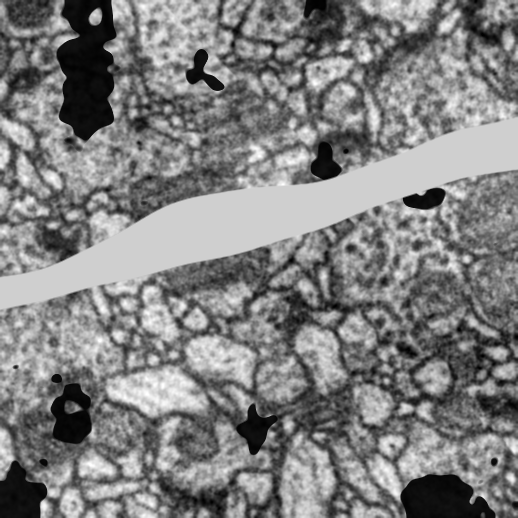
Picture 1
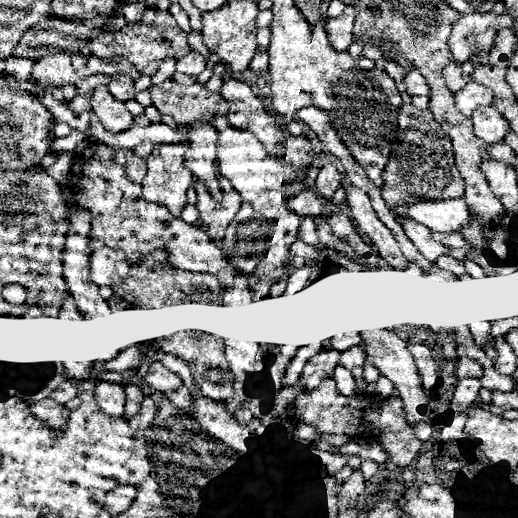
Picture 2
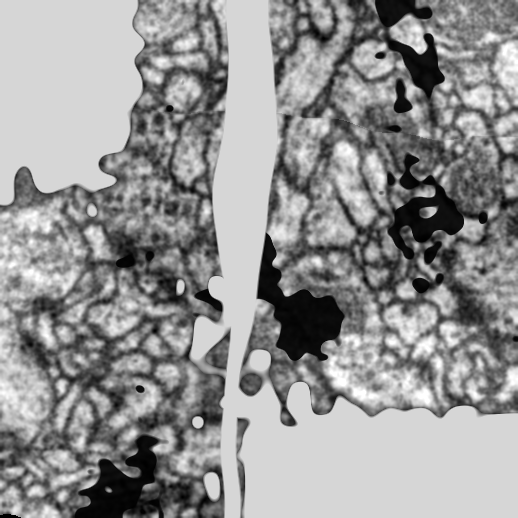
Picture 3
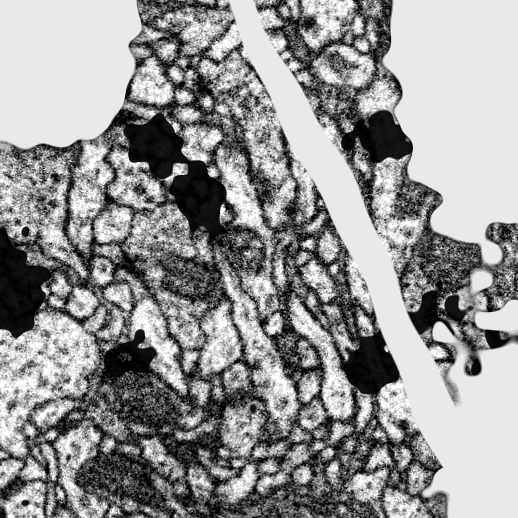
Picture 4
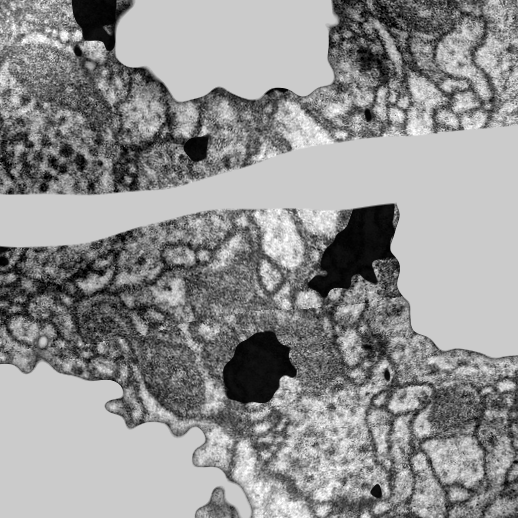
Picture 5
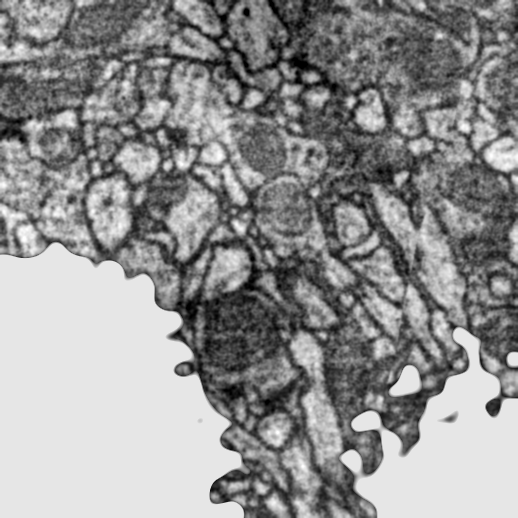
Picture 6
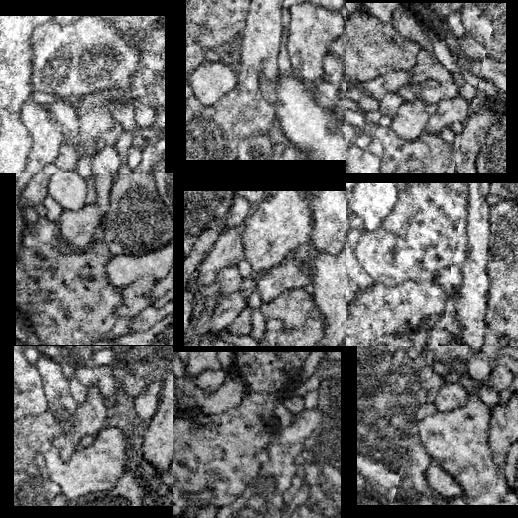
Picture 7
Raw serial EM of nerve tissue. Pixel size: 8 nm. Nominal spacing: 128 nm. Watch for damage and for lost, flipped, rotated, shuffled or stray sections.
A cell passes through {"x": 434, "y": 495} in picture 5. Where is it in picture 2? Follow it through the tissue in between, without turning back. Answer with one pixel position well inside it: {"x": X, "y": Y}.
{"x": 386, "y": 352}

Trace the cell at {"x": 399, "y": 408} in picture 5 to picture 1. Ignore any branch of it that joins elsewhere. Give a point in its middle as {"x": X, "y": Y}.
{"x": 24, "y": 205}

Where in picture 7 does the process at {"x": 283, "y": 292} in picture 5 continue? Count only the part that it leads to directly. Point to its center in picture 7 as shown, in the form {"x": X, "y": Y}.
{"x": 242, "y": 326}

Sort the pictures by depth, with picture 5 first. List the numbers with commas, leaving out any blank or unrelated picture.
5, 1, 3, 7, 2, 4, 6

